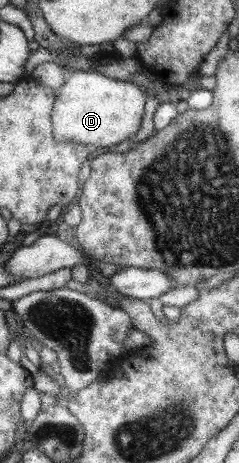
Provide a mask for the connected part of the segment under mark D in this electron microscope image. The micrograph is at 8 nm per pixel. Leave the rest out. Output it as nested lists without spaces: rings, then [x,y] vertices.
[[[95,70],[73,71],[70,77],[56,92],[54,109],[50,113],[53,119],[54,141],[75,141],[87,145],[92,151],[100,151],[104,147],[117,145],[123,139],[130,139],[131,135],[139,129],[141,113],[143,113],[143,101],[145,95],[137,89],[137,85],[119,81],[118,79],[105,77]]]

